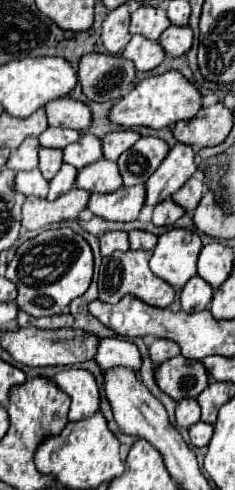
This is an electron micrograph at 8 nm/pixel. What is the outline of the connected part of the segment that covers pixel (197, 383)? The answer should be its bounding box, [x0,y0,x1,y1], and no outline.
[156,355,208,401]

